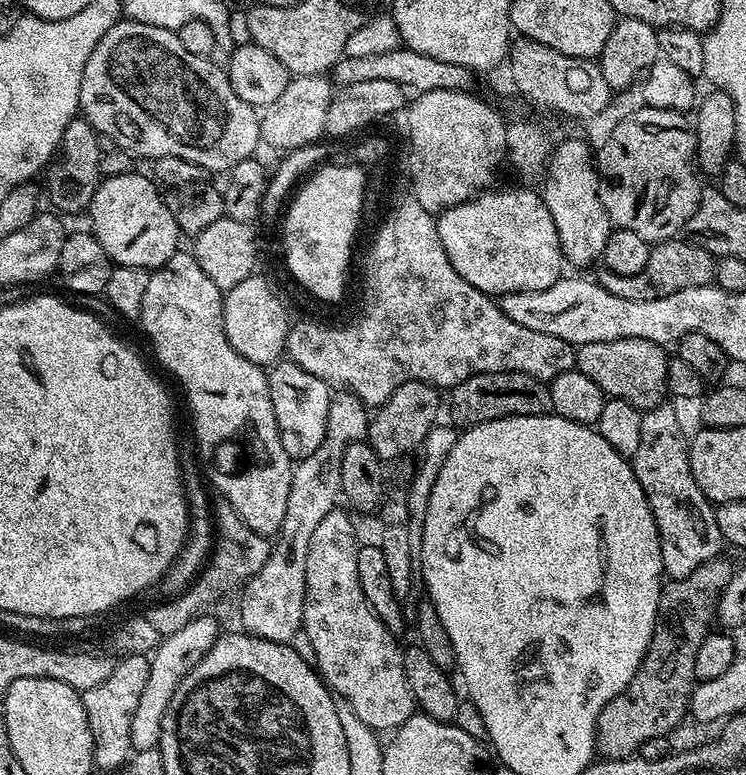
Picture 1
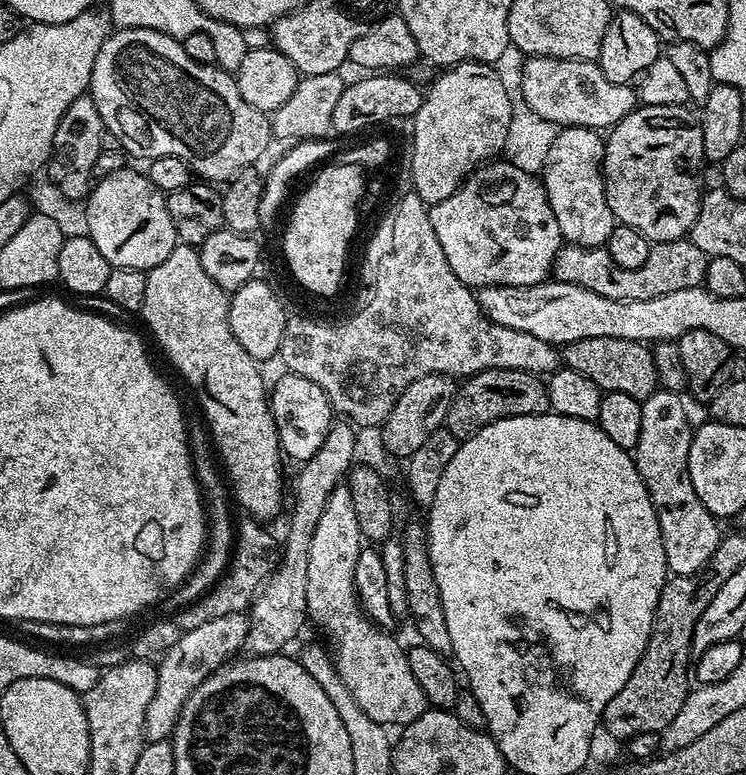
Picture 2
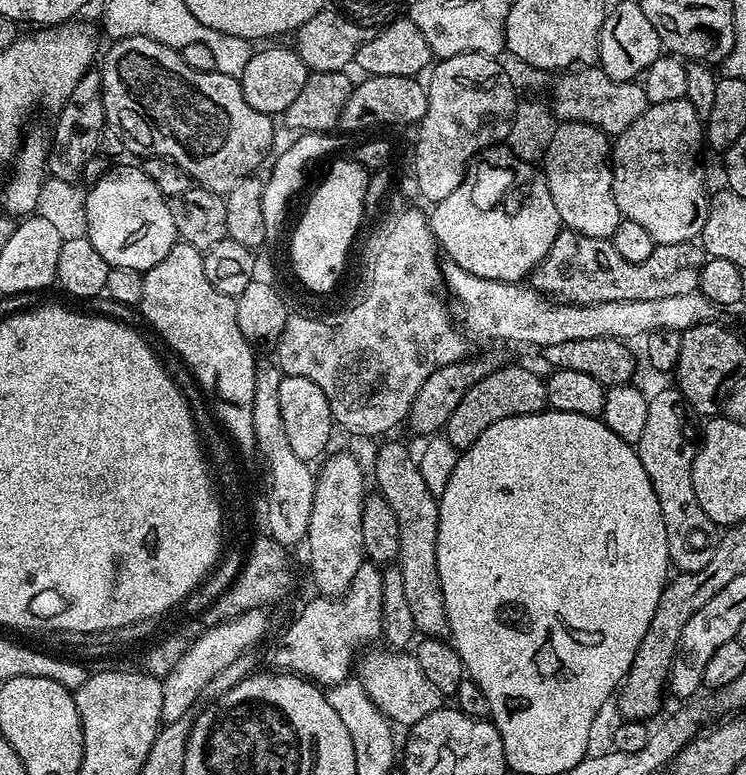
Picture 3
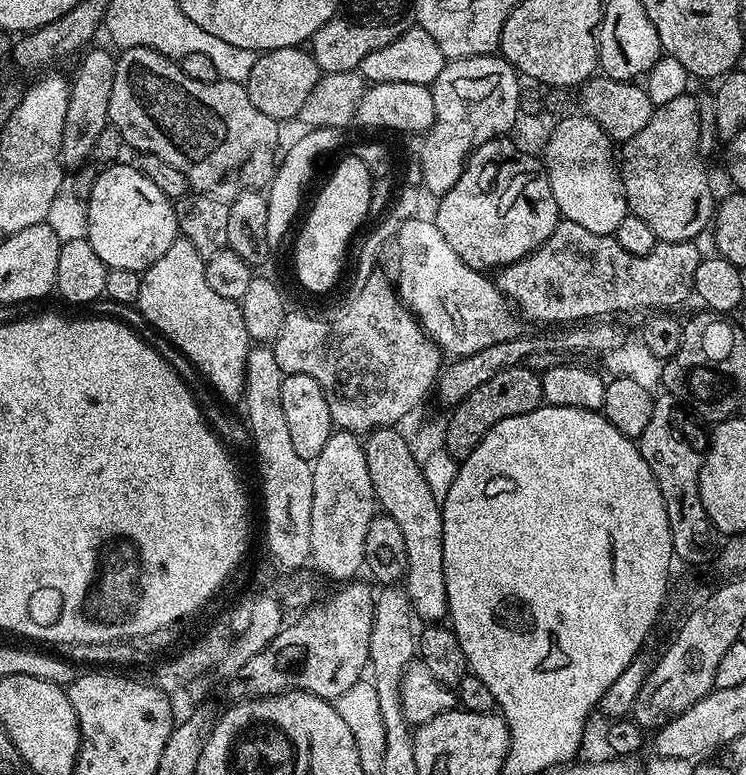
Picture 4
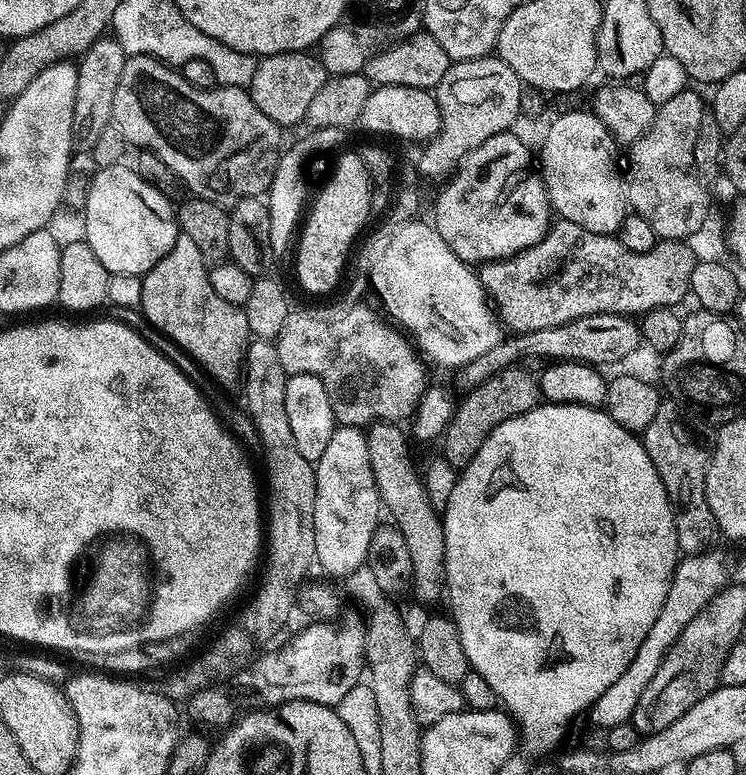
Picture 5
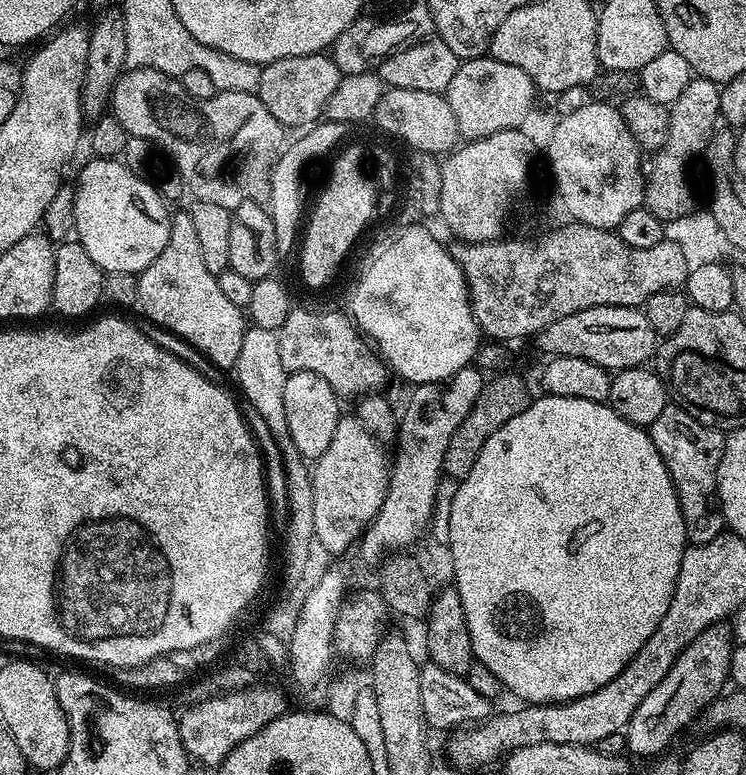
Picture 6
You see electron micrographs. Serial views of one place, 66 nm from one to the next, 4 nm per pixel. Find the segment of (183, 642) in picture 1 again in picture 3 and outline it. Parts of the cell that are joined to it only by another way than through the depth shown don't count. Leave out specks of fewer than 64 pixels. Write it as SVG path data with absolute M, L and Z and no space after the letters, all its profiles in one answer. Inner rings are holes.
M245 614L205 627L201 636L178 658L163 678L161 721L169 724L185 719L189 715L187 712L191 713L196 708L196 699L202 686L214 675L221 673L234 658L260 643L261 639L256 637L256 632L252 632L252 624L248 624L248 616Z

